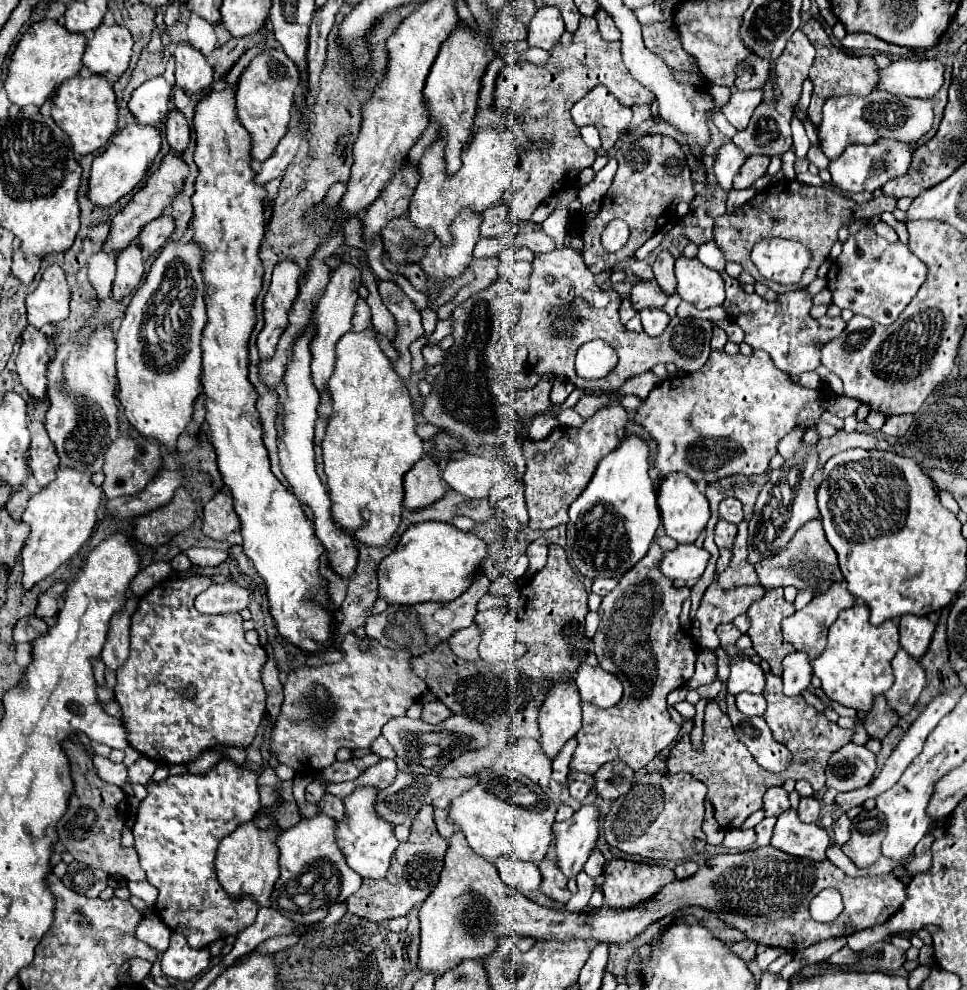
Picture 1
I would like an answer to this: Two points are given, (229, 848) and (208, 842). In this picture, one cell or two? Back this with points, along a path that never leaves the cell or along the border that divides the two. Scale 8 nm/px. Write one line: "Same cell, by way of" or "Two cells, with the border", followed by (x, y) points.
Two cells, with the border (254, 820), (240, 825), (231, 835), (224, 837), (219, 844), (215, 856), (215, 868), (221, 887)

